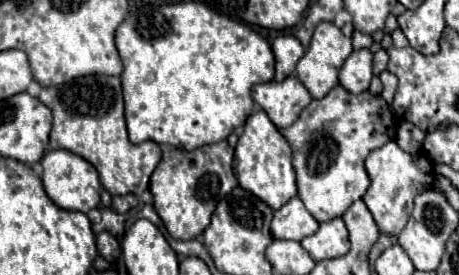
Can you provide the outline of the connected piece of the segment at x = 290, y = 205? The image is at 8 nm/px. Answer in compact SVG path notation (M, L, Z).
M294 196L290 202L286 202L280 210L274 212L272 220L272 234L274 238L284 240L302 240L318 230L316 218L306 210L302 200Z

